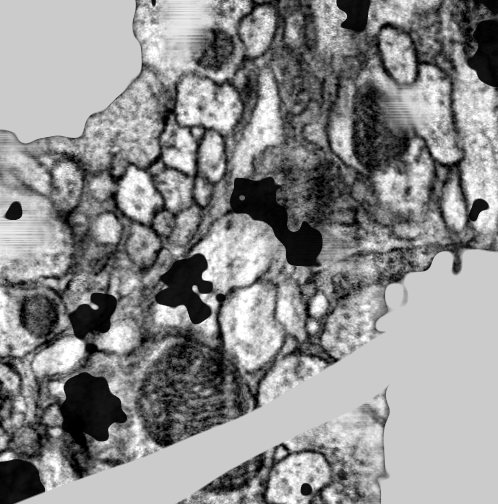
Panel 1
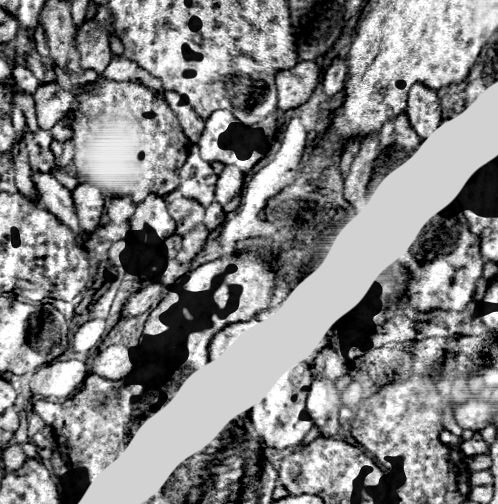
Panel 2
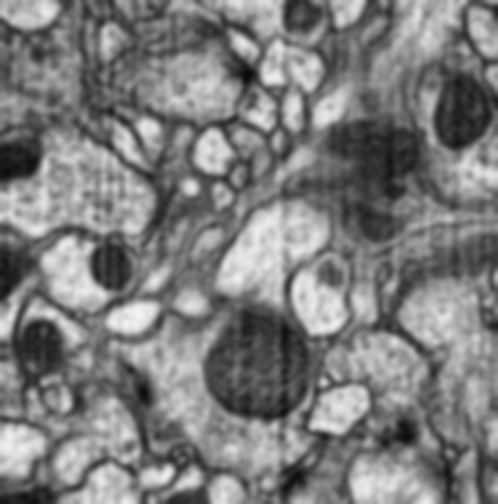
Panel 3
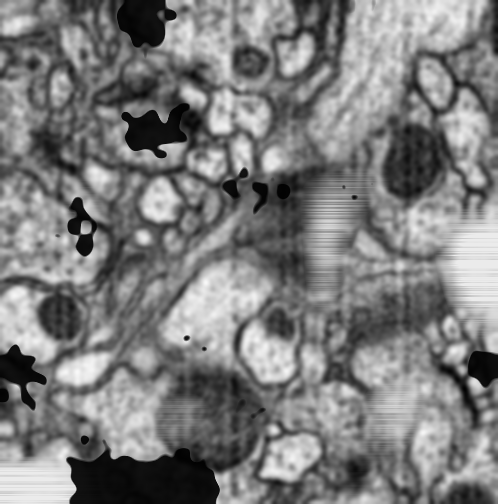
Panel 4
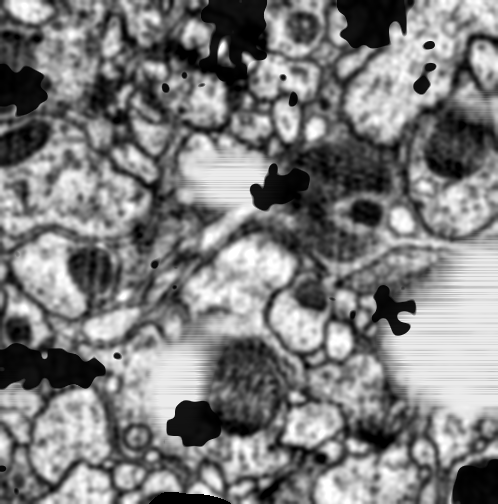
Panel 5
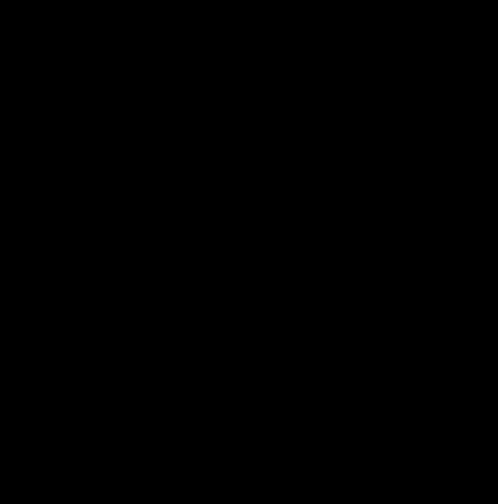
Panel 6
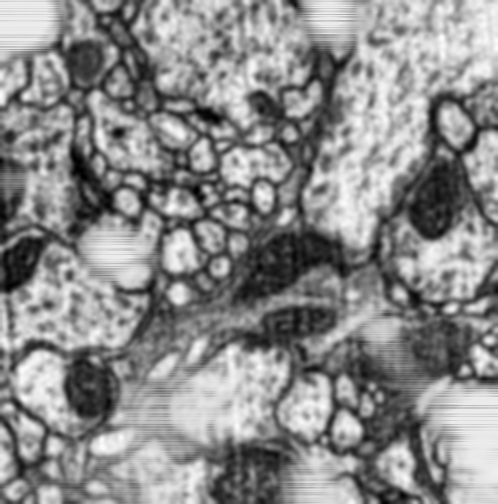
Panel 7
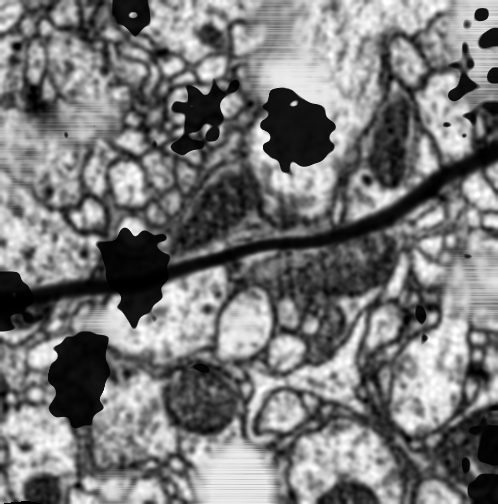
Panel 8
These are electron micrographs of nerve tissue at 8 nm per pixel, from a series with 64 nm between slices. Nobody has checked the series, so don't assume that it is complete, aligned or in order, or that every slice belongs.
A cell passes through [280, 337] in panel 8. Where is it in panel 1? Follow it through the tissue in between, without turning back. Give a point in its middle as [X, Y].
[291, 309]

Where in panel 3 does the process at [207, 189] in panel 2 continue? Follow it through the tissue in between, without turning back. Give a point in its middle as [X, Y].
[259, 109]

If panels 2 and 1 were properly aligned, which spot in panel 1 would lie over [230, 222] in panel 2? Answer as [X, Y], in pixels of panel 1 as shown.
[220, 192]

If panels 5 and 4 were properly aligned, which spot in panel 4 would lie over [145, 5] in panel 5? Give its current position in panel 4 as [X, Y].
[92, 50]

